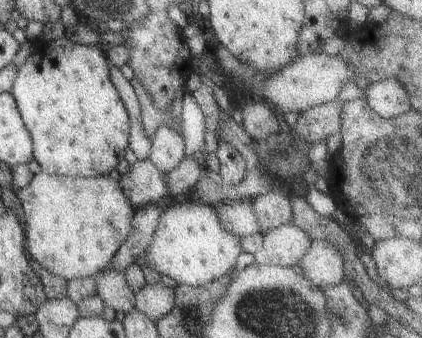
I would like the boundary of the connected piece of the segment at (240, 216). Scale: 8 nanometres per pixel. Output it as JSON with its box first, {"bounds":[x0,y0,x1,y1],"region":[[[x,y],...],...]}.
{"bounds":[214,200,261,237],"region":[[[228,200],[214,207],[217,212],[217,222],[231,234],[236,234],[238,237],[261,234],[259,226],[257,226],[257,218],[248,201]]]}

